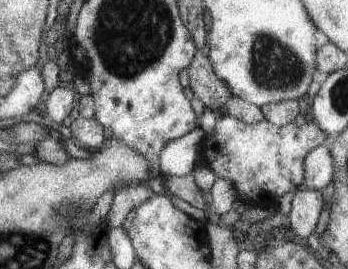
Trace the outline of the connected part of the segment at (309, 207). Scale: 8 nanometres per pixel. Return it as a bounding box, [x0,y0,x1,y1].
[287,190,323,239]

